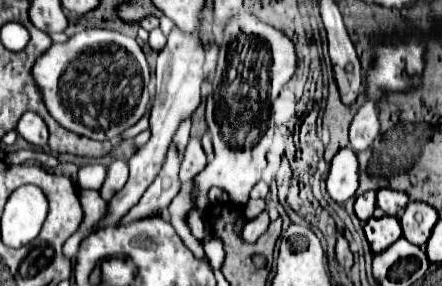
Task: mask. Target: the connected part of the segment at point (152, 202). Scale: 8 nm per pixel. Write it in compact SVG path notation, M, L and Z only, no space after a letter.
M171 143L169 151L167 151L167 159L165 159L159 175L149 185L149 189L145 191L141 201L121 219L123 225L133 221L133 219L141 219L141 217L147 217L153 213L161 213L169 207L171 199L179 193L179 187L181 187L181 181L179 181L181 159L183 159L181 151L177 149L175 143Z

